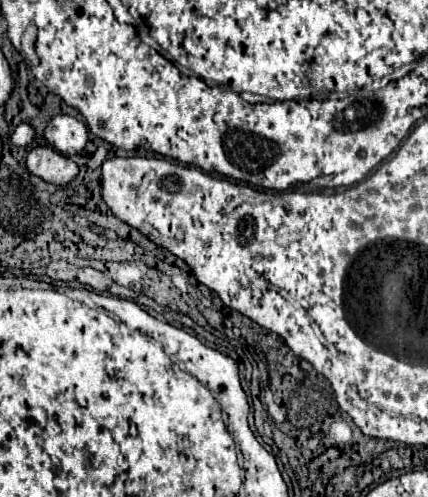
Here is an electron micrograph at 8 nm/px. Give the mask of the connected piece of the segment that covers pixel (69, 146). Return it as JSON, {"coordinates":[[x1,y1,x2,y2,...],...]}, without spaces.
{"coordinates":[[68,114,52,118,48,128,44,130,44,136,64,156,74,156,82,152,88,142,86,126]]}

